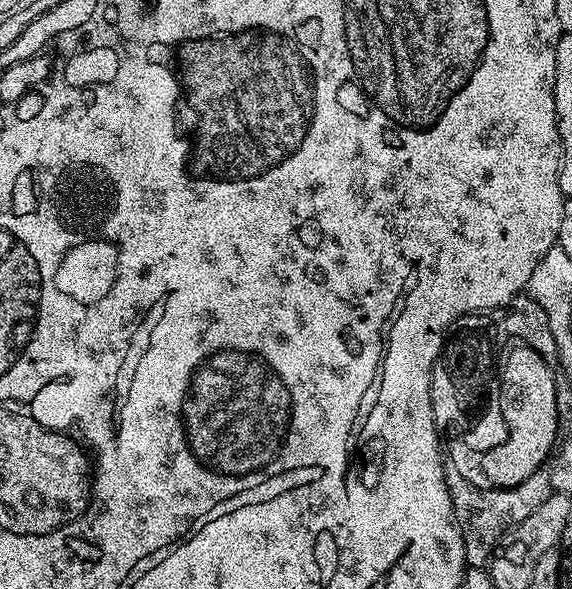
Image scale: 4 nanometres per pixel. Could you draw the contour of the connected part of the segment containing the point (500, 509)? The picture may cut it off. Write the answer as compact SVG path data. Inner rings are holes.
M539 470L528 478L524 478L524 482L511 488L489 486L477 488L472 481L465 480L462 476L465 475L452 474L447 477L454 507L454 521L458 523L458 529L462 535L466 563L470 568L485 569L504 533L514 524L519 524L524 518L528 518L528 514L532 514L532 510L536 510L536 506L541 506L544 498L550 496L552 491L550 474L549 471Z

